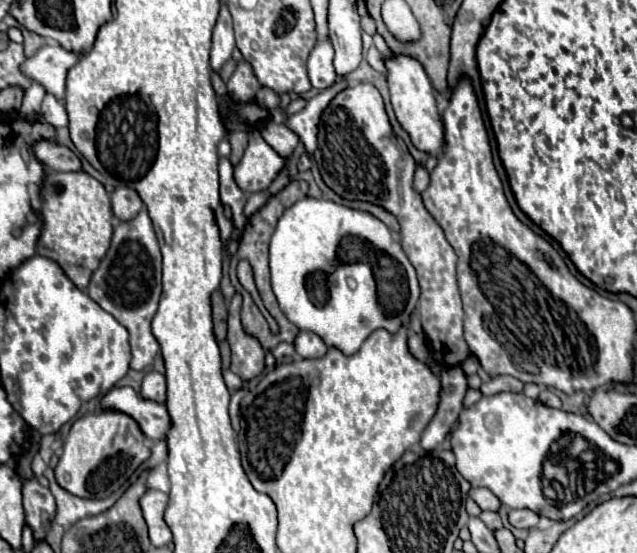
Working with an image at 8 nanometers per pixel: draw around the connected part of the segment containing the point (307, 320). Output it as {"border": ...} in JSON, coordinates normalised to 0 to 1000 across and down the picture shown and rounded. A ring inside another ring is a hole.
{"border":[[[479,356],[444,385],[425,429],[422,483],[429,530],[451,577],[463,584],[473,599],[491,599],[516,627],[529,627],[538,642],[560,638],[567,620],[589,595],[623,602],[630,591],[642,591],[645,570],[655,559],[655,544],[661,533],[651,486],[633,458],[630,443],[614,432],[604,403],[579,385],[545,378],[510,360]],[[548,429],[570,432],[586,450],[611,461],[614,468],[623,468],[636,483],[642,508],[642,541],[636,562],[620,577],[604,577],[601,562],[592,555],[586,483],[573,472],[548,472],[548,465],[535,468],[535,454],[548,450]]]}

